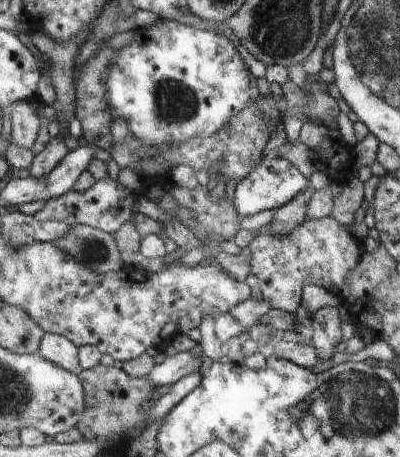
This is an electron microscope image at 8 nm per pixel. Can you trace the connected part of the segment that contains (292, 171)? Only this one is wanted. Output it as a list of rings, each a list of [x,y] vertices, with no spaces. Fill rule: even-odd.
[[[279,156],[278,158],[263,157],[257,168],[236,186],[234,203],[237,212],[242,216],[253,216],[263,210],[276,210],[295,200],[297,196],[310,187],[310,177],[306,176],[292,161]]]

